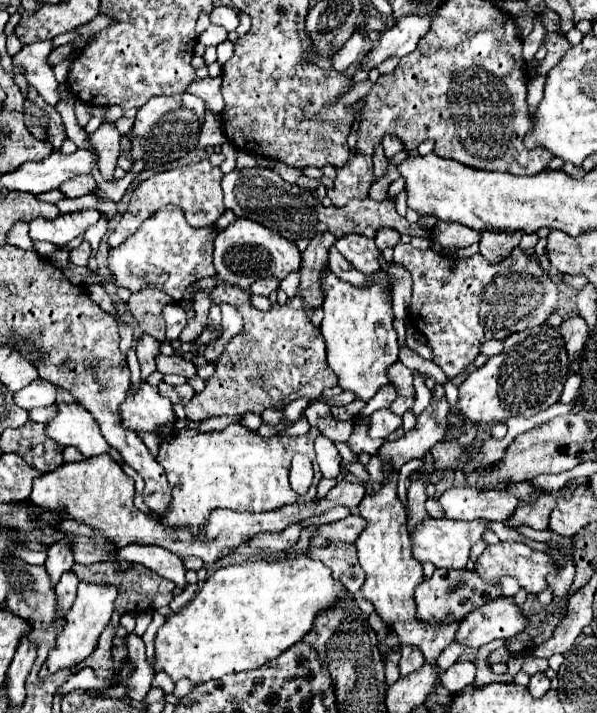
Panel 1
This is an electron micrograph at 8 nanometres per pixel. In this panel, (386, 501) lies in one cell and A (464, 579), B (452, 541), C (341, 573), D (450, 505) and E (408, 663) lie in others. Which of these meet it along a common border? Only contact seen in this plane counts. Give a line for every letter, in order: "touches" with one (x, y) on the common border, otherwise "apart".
A: touches (416, 615)
B: touches (411, 551)
C: touches (360, 565)
D: apart
E: touches (418, 647)

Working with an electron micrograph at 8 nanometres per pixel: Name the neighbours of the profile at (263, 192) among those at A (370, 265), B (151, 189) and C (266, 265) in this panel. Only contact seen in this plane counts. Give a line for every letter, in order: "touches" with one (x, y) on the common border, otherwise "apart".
A: touches (355, 234)
B: touches (222, 192)
C: touches (267, 227)

